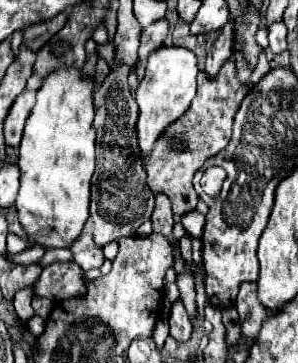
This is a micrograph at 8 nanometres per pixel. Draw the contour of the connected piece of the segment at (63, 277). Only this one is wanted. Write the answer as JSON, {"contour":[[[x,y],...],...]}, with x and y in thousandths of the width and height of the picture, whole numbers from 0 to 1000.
{"contour":[[[174,725],[141,741],[134,763],[107,785],[114,818],[215,829],[262,813],[289,813],[275,752],[282,747],[262,736],[262,725]]]}

